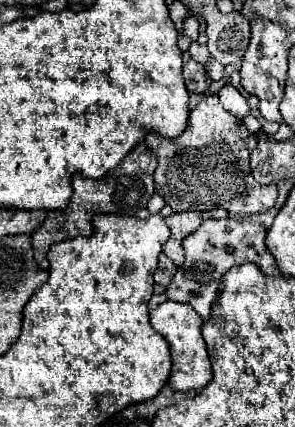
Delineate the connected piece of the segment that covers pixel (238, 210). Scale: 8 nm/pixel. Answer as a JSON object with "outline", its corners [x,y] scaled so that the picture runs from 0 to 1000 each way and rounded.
{"outline":[[[692,225],[651,262],[678,267],[644,267],[637,295],[603,323],[556,328],[529,314],[502,314],[488,323],[488,337],[536,375],[536,393],[522,403],[529,454],[542,454],[590,496],[631,496],[644,487],[766,487],[786,506],[827,506],[922,487],[942,459],[936,431],[888,436],[861,417],[841,422],[841,365],[875,342],[875,319],[847,314],[820,281],[766,262],[739,225]]]}

